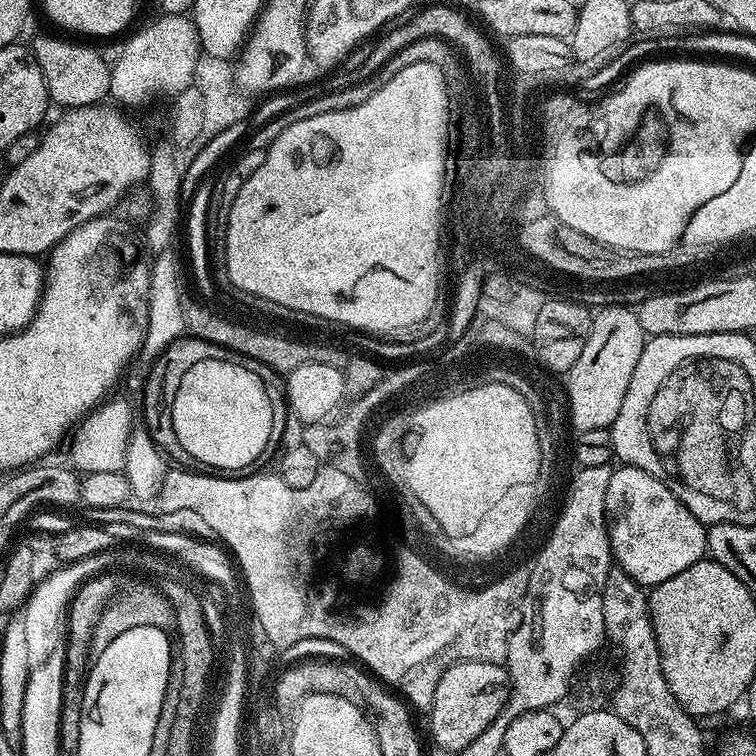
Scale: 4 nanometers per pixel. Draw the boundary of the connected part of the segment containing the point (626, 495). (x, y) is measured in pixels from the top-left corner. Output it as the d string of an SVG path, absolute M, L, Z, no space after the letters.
M620 466L610 478L610 486L606 490L606 512L610 525L612 555L619 571L626 573L631 580L641 586L655 586L674 578L674 574L682 574L694 562L705 559L708 552L708 534L705 525L700 523L694 514L665 486L662 480L646 474L646 470Z

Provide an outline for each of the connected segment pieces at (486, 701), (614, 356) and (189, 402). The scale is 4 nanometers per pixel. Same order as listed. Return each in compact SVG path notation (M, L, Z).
M461 660L447 665L436 687L432 715L432 736L452 754L458 754L478 734L482 734L498 718L510 695L508 669L504 664L487 664L477 660Z
M628 306L601 308L593 315L592 329L586 338L586 346L582 346L582 354L578 354L578 362L566 373L566 403L570 424L577 433L586 430L611 429L614 418L618 418L618 410L622 410L622 398L626 398L626 386L630 386L630 378L634 374L634 366L638 366L638 358L642 358L646 337L638 322L635 311Z
M214 360L194 362L194 366L182 374L178 394L174 394L172 403L172 424L174 434L177 435L178 442L182 442L182 450L186 450L186 454L205 464L209 470L223 470L228 474L251 469L248 467L263 454L274 427L270 401L266 398L262 382L258 382L258 374L248 372L238 362Z

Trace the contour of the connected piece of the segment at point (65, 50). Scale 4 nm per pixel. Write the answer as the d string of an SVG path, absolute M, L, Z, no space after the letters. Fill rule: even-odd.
M40 36L30 44L36 55L42 78L46 78L49 101L57 104L57 109L81 108L98 104L109 99L111 72L109 61L104 61L100 52L95 52L88 44L75 44L72 40L59 40L56 36Z

